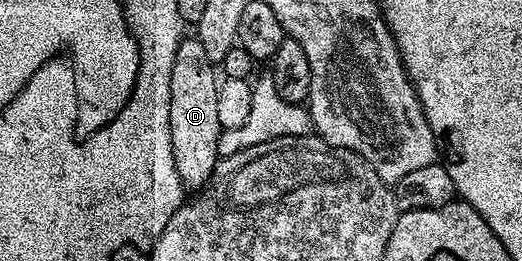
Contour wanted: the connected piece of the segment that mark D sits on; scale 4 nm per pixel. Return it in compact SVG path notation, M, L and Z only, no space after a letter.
M196 35L183 36L176 51L176 63L172 65L171 145L174 148L176 171L183 186L187 190L194 189L190 191L201 190L214 174L214 168L220 160L218 140L224 136L224 130L218 108L219 88L220 77L215 62L208 59L202 40Z

